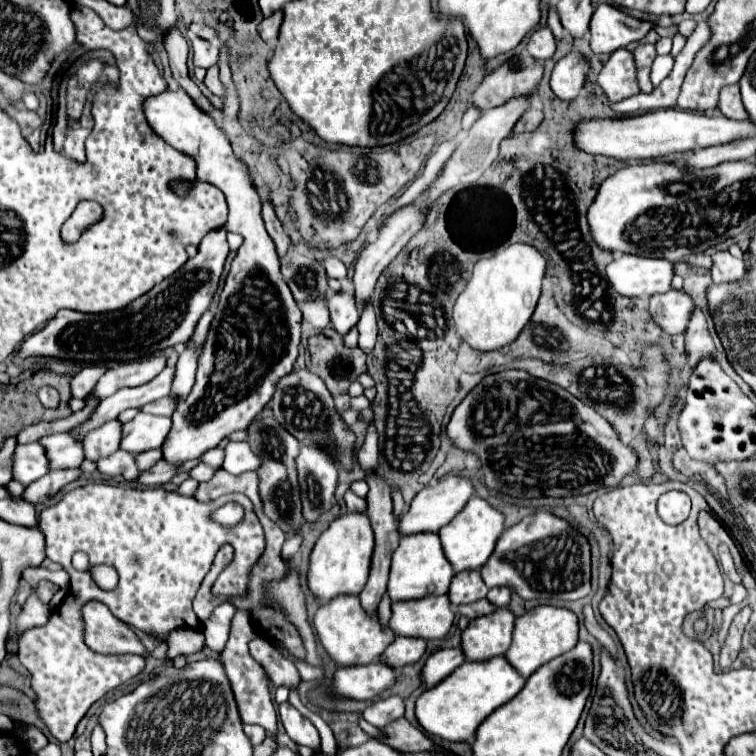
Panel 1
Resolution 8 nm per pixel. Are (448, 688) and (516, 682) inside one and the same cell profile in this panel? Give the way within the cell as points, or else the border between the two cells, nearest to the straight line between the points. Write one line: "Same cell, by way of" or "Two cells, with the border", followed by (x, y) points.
Same cell, by way of (504, 676)

